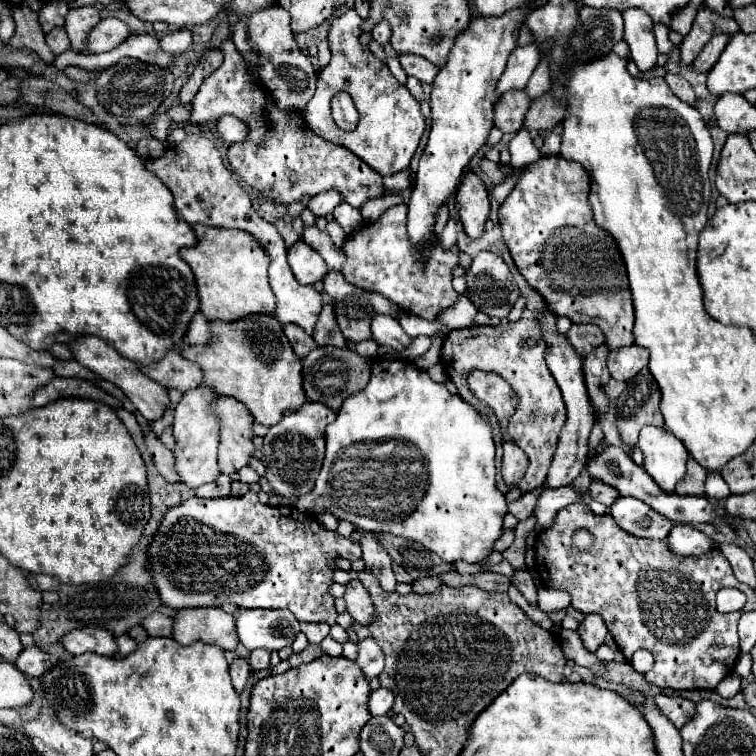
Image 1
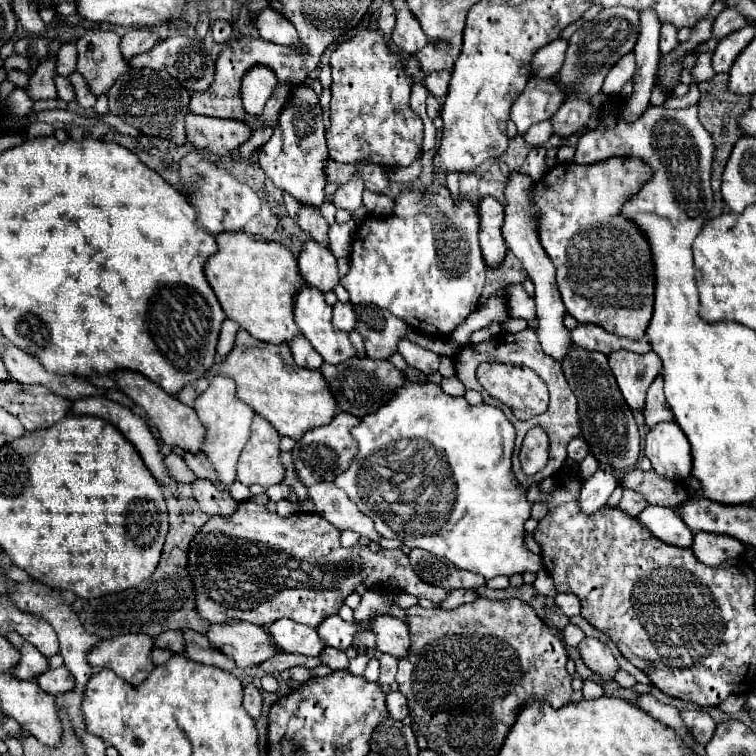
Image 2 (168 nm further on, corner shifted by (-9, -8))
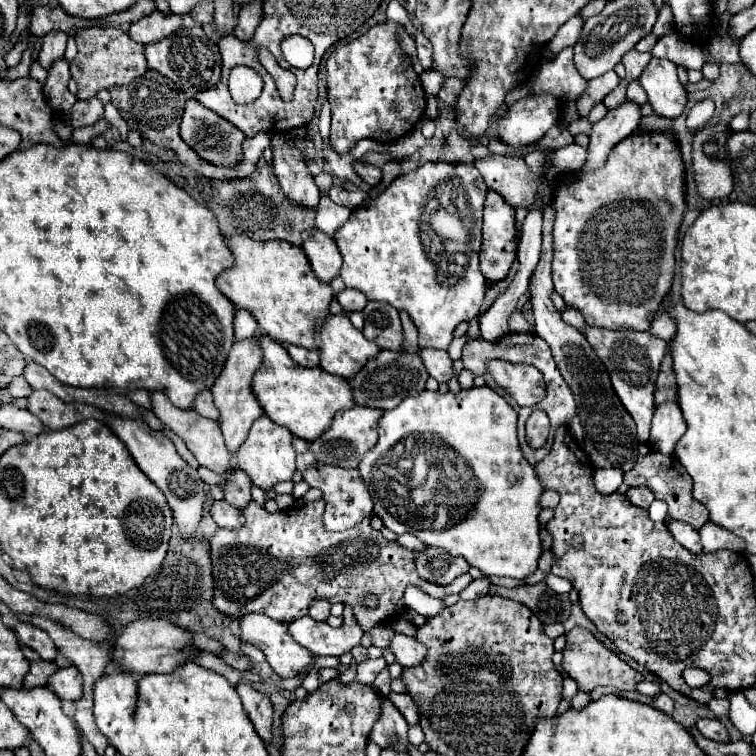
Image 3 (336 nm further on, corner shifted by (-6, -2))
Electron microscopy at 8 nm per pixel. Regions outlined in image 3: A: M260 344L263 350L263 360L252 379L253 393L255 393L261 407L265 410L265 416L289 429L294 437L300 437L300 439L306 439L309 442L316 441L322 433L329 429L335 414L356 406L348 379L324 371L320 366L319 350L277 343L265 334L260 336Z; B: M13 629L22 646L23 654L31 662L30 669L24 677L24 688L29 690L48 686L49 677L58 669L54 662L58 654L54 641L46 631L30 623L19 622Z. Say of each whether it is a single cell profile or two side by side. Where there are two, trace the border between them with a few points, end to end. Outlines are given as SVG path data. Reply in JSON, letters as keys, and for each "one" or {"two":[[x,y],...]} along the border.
{"A":{"two":[[285,345],[288,354],[299,364],[307,367],[319,366]]},"B":{"two":[[22,646],[30,647],[44,660],[53,662]]}}

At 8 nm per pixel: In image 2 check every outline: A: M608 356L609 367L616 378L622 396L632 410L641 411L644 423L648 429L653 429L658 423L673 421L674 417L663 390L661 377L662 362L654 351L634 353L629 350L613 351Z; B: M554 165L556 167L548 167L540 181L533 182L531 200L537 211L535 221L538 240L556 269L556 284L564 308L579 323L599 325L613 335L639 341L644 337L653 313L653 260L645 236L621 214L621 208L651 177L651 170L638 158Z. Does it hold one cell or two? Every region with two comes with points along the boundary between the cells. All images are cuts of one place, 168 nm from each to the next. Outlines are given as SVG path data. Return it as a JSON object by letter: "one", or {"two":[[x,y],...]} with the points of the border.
{"A":{"two":[[660,374],[649,384],[641,410]]},"B":"one"}

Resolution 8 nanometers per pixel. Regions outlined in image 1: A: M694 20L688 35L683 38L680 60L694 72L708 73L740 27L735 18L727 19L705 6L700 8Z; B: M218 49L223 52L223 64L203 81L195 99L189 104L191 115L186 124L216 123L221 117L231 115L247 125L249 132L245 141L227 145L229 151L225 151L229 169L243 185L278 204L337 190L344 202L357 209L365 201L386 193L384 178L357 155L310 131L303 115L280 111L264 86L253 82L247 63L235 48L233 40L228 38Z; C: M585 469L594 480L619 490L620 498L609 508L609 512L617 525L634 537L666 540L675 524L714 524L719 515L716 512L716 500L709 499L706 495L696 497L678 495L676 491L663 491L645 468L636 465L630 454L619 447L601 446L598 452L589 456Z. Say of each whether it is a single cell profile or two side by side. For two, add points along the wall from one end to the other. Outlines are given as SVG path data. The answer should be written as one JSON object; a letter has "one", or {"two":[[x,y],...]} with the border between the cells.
{"A":{"two":[[730,36],[722,32],[714,34],[700,49],[690,65]]},"B":"one","C":{"two":[[620,496],[638,498],[676,523]]}}

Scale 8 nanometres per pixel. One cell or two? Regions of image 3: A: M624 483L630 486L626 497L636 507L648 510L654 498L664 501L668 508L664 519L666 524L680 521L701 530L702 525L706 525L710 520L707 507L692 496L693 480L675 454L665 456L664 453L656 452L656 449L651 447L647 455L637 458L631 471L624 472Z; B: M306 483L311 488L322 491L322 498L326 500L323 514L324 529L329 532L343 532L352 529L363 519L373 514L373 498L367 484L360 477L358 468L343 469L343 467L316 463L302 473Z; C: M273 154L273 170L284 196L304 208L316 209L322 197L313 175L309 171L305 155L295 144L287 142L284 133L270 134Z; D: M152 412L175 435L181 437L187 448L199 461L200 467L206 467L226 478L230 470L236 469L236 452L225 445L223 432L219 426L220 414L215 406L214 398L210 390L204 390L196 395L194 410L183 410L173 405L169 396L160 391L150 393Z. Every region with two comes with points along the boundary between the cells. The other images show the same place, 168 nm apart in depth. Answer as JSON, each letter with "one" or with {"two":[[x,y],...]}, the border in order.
{"A":{"two":[[630,486],[646,486],[654,497]]},"B":"one","C":"one","D":{"two":[[194,410],[202,416],[218,422]]}}

